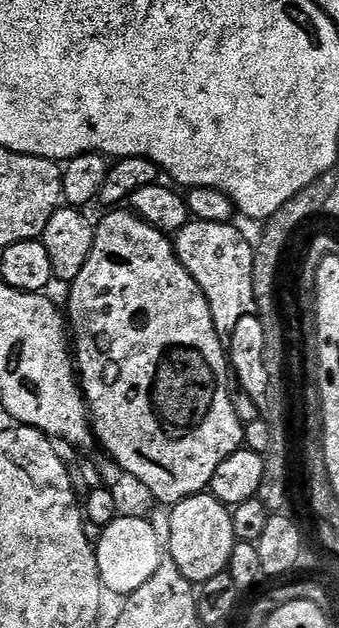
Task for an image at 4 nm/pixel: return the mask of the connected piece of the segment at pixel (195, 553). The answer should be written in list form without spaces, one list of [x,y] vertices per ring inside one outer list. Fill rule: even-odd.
[[[212,494],[189,496],[168,509],[169,543],[167,556],[179,566],[179,574],[196,586],[226,571],[232,550],[237,544],[232,511],[220,504]]]

